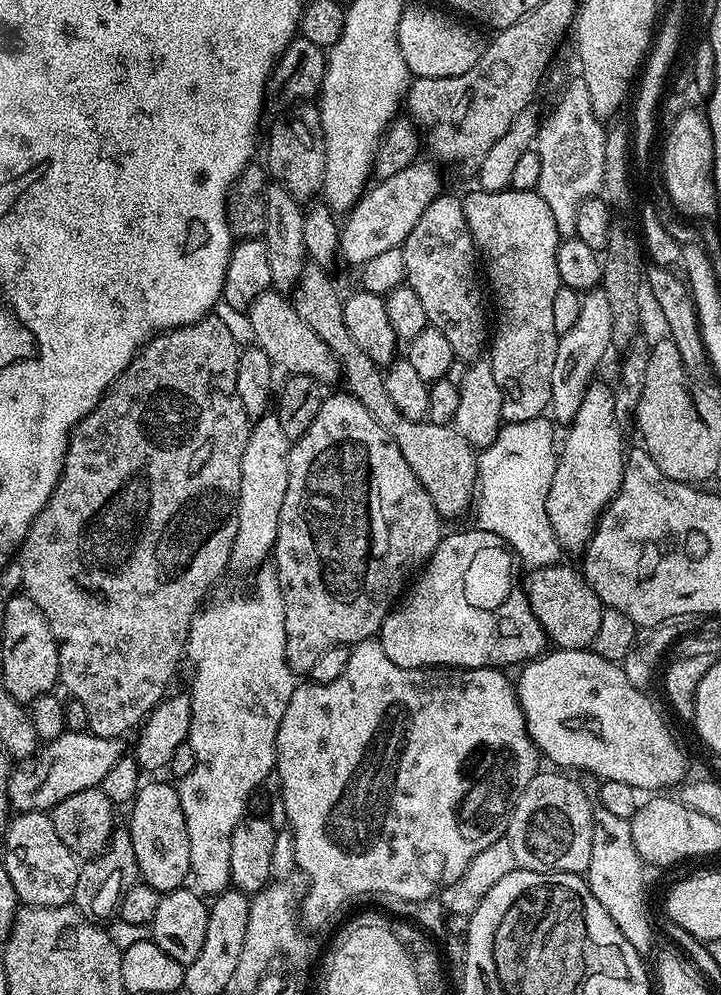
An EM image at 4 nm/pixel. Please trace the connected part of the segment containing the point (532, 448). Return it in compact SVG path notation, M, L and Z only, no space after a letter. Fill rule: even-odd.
M547 415L534 418L530 422L504 424L494 438L494 442L479 453L476 461L476 478L478 481L478 499L474 504L475 523L487 532L498 534L508 547L522 561L528 563L529 569L548 567L561 559L562 549L554 530L550 526L550 518L546 514L546 494L550 490L550 482L554 478L558 444L552 441L554 424Z

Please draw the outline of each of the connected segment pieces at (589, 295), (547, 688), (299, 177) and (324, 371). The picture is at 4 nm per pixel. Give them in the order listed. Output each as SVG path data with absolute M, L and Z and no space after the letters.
M603 287L593 288L580 298L578 318L570 330L559 333L556 342L556 353L550 361L546 372L546 400L550 405L550 416L557 425L571 424L574 414L578 414L578 406L582 406L582 394L589 384L593 383L596 367L604 360L612 343L612 319L610 301L606 298Z
M559 649L559 650L548 650L545 651L543 654L537 656L535 659L528 661L519 669L520 677L515 677L514 680L514 687L516 689L516 696L520 700L520 709L524 711L524 721L526 722L526 726L528 727L528 733L530 734L530 738L534 741L536 744L536 750L540 753L541 757L545 761L548 760L550 763L549 765L555 766L557 769L560 770L572 770L568 768L581 768L584 772L593 772L594 775L596 775L596 778L599 778L600 780L613 780L614 782L626 782L626 786L634 786L636 789L638 789L641 793L644 794L656 794L659 793L661 790L666 790L662 788L672 788L675 789L677 785L681 783L685 779L684 776L684 756L682 753L680 753L680 748L678 745L676 745L676 740L674 737L672 737L672 732L670 729L667 728L666 725L664 725L664 720L662 717L660 717L660 712L658 709L655 708L654 705L652 705L652 700L645 694L641 689L636 688L631 682L630 678L626 678L626 674L624 673L623 667L617 661L614 660L607 660L606 658L602 658L598 653L593 652L591 650L584 651L582 649Z
M301 102L291 105L273 120L276 121L268 132L267 171L271 179L285 188L296 200L311 201L315 197L312 195L315 192L317 195L323 189L326 170L326 146L320 125L320 109L315 103Z
M269 290L258 294L248 305L246 313L253 327L255 347L266 350L277 369L285 368L285 373L291 375L308 375L320 386L332 384L341 379L340 363L335 354L298 318L296 307L285 293Z

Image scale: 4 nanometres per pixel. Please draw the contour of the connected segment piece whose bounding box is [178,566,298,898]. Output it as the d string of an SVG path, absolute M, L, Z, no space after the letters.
M261 567L257 572L260 573L257 574L256 581L253 582L248 596L244 592L232 592L229 596L222 597L221 600L209 599L193 616L192 625L188 631L186 660L187 663L188 660L192 663L192 668L196 673L192 676L192 689L187 693L190 698L190 710L192 713L190 714L190 730L188 731L186 743L194 750L194 770L190 770L190 774L186 774L179 781L178 791L180 801L182 802L182 814L186 818L186 834L190 838L190 866L192 867L190 876L193 881L196 879L197 885L195 884L195 887L208 898L215 898L221 892L229 891L232 882L230 878L230 838L234 838L234 830L238 826L238 822L245 819L246 813L249 811L249 809L247 810L248 799L251 798L252 791L268 775L270 777L273 775L276 766L276 735L278 734L278 726L282 726L282 714L286 714L286 706L290 706L290 698L294 694L296 687L298 687L297 673L292 672L286 662L284 592L280 588L275 571L271 567Z

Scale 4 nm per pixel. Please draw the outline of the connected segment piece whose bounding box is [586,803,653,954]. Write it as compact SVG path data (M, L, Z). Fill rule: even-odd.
M597 803L592 810L592 837L590 838L590 866L586 873L588 888L602 902L602 910L610 914L614 926L622 930L622 938L641 954L651 953L652 920L648 917L648 900L644 897L644 870L646 864L635 849L630 820L623 820L606 811Z

